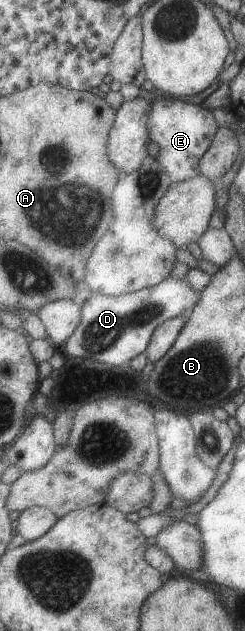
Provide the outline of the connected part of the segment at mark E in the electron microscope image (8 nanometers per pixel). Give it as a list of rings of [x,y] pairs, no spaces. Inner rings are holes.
[[[156,99],[148,108],[147,138],[158,146],[158,154],[154,160],[166,172],[166,176],[174,182],[184,182],[199,175],[198,161],[210,146],[218,127],[211,110],[200,105],[188,104],[183,101]]]

